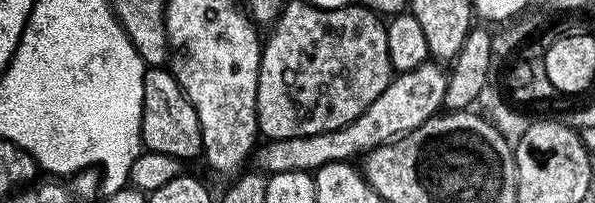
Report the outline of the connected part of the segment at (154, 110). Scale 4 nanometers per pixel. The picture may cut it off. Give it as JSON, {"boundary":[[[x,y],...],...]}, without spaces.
{"boundary":[[[151,67],[144,73],[142,145],[147,151],[164,153],[183,161],[202,155],[202,130],[196,109],[166,67]]]}

